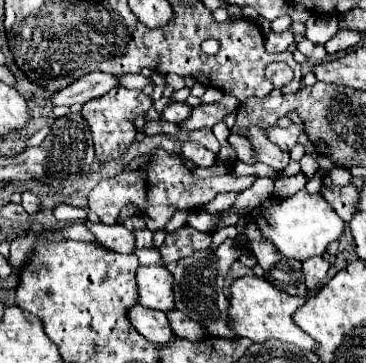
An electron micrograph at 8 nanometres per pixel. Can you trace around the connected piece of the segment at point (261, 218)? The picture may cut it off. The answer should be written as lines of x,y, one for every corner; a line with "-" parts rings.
306,190
296,192
290,198
268,198
256,208
250,218
260,226
262,234
274,242
274,246
288,258
308,260
314,256
322,256
330,242
340,240
344,234
344,220
336,214
336,210
322,198
322,194
308,194

